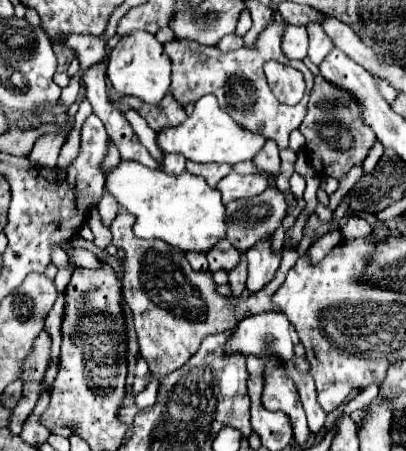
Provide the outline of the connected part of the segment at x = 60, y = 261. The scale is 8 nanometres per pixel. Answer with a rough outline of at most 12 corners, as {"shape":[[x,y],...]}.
{"shape":[[61,247],[53,248],[53,265],[57,269],[75,271],[71,263]]}

